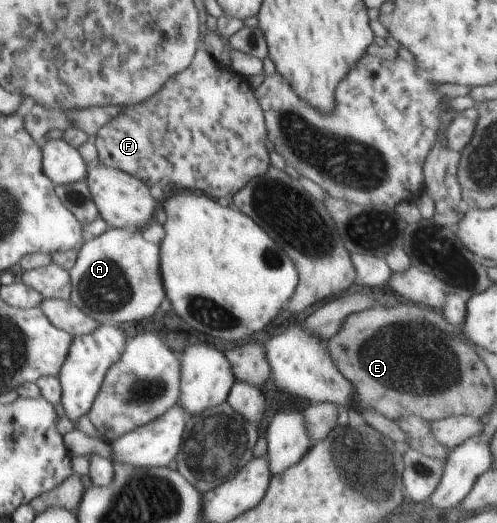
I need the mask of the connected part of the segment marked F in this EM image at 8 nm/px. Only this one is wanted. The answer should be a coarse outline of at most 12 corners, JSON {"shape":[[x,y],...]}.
{"shape":[[192,63],[97,131],[158,201],[271,166],[248,80]]}

